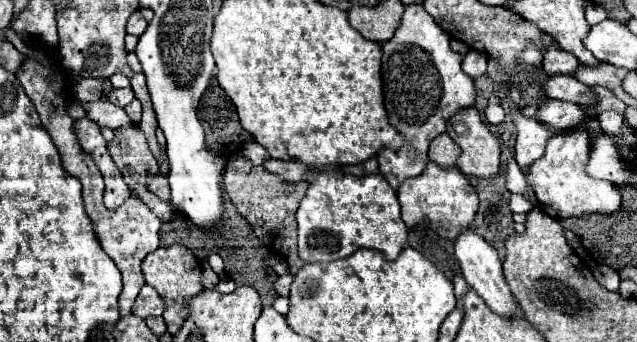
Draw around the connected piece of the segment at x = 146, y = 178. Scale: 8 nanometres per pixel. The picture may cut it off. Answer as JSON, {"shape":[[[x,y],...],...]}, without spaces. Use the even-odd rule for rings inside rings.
{"shape":[[[137,125],[117,129],[107,149],[129,189],[133,189],[133,185],[147,187],[159,173],[159,165],[147,147],[147,137]]]}

